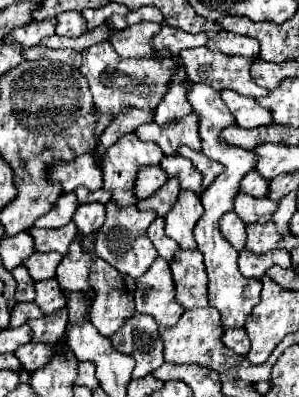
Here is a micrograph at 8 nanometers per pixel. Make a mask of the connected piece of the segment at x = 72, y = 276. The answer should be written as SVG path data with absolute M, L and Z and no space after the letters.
M83 236L75 238L75 244L71 244L67 256L57 266L57 280L63 290L89 290L87 272L93 260L83 252L83 248L79 248L81 238Z

